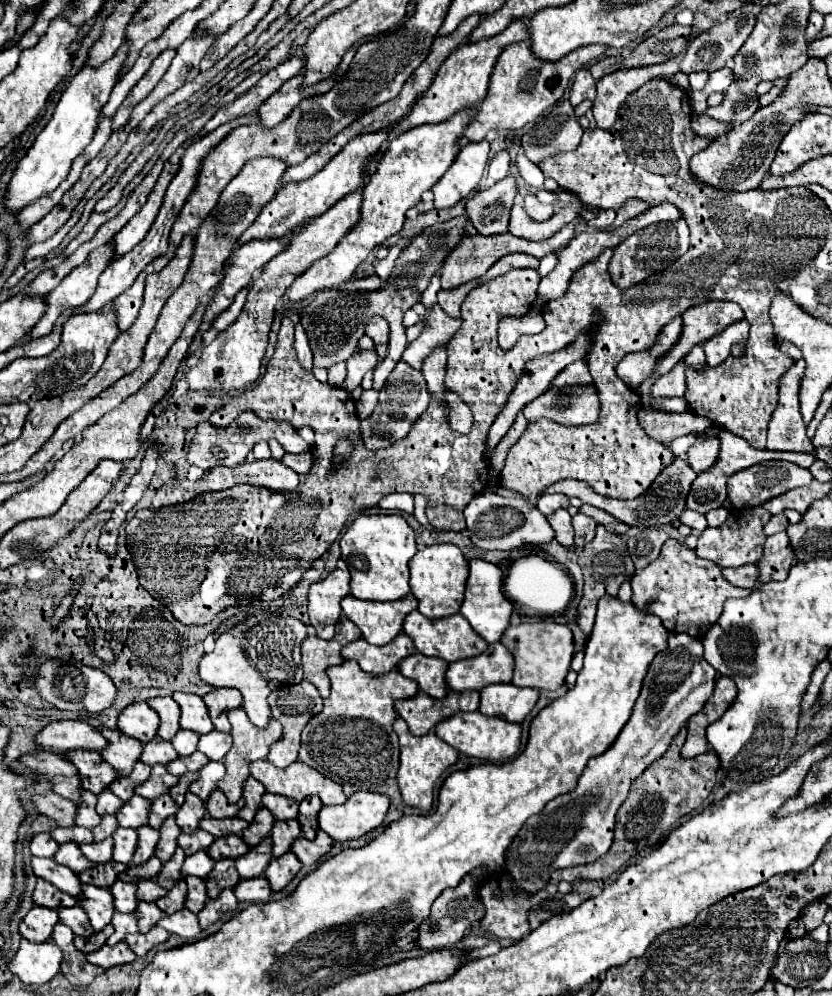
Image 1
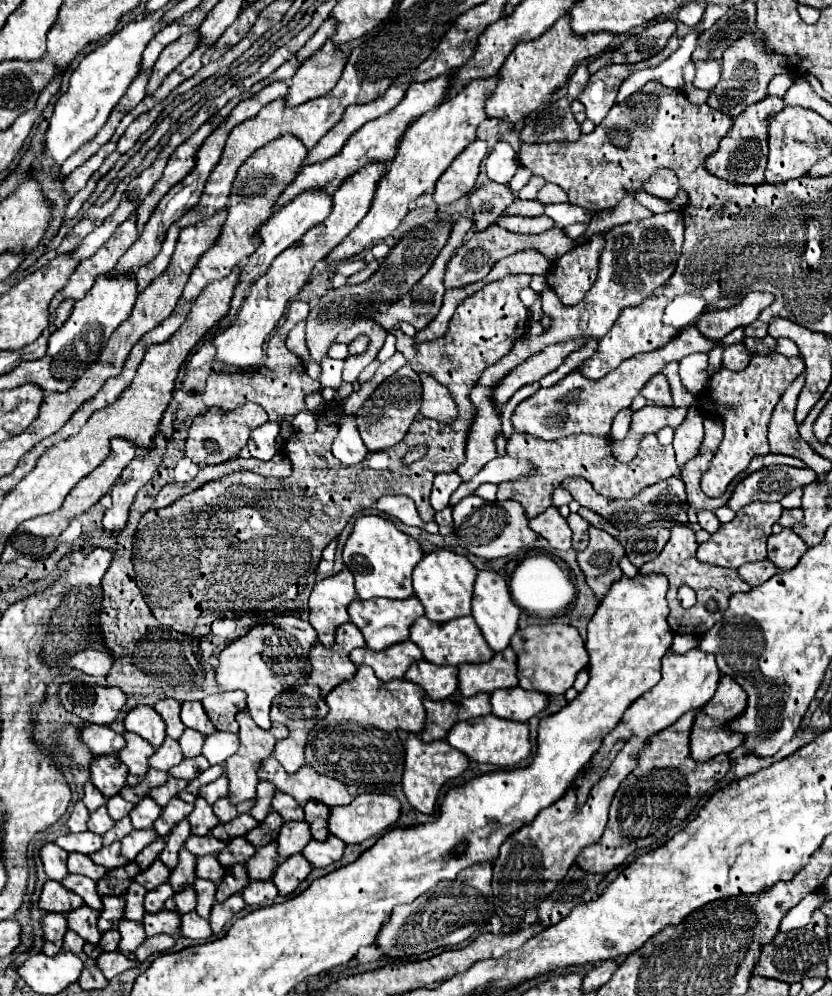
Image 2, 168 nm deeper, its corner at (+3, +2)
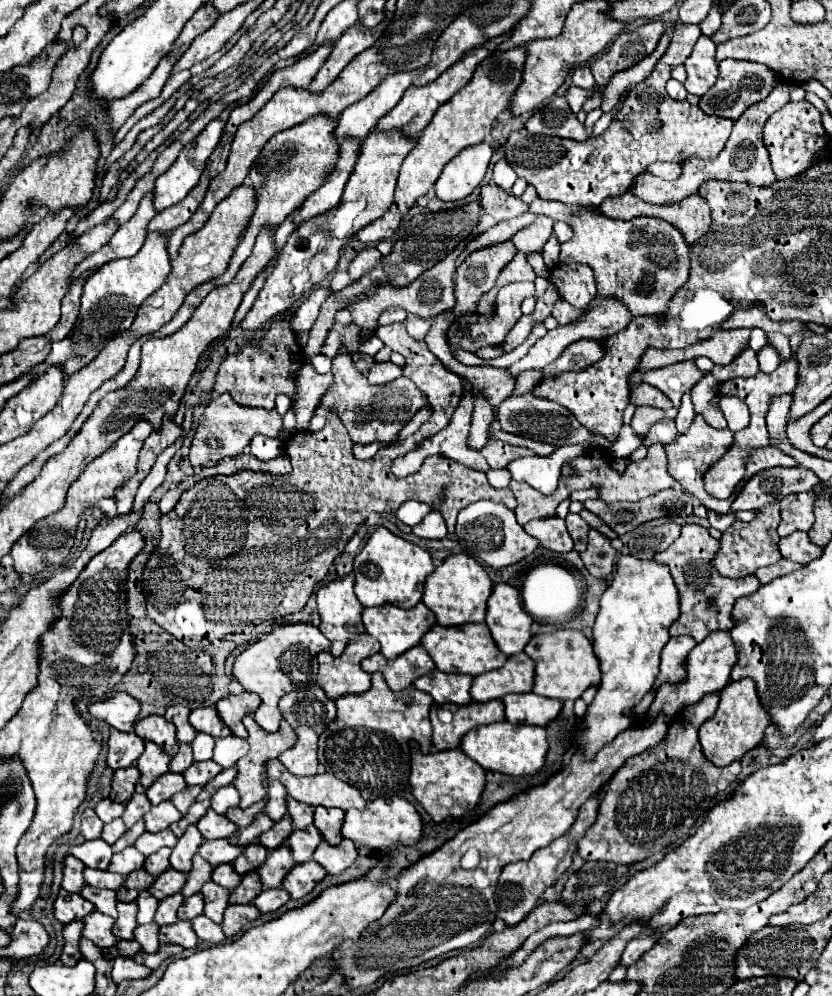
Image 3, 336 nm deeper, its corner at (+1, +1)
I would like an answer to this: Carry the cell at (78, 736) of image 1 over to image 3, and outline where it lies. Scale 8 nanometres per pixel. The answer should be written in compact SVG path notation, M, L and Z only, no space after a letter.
M110 728L108 766L112 770L132 766L142 754L142 748L144 748L144 740L134 732L118 732L116 728Z

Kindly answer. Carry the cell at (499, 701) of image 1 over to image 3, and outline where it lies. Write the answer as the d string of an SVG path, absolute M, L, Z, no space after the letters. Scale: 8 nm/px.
M532 692L518 694L518 696L504 696L502 702L506 706L506 720L510 724L546 726L550 720L558 716L562 708L562 702L536 696Z

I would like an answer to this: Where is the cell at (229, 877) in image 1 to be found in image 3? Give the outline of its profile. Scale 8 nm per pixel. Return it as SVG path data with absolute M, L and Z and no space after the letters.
M254 870L242 876L242 882L232 890L230 904L250 904L254 896L258 896L258 892L262 892L262 884L260 884L258 872Z

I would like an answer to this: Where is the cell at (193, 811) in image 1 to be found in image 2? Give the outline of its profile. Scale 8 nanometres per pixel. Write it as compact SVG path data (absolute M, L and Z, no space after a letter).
M198 797L194 803L194 811L188 817L190 825L192 825L192 833L194 835L208 835L212 831L212 827L216 827L220 823L220 819L214 815L212 807L206 803L206 799Z

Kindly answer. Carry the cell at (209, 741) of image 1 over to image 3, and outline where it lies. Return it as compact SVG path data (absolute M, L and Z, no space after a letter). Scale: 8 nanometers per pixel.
M226 736L218 738L214 746L214 756L212 760L220 764L222 768L232 768L244 754L248 752L248 742L236 736Z

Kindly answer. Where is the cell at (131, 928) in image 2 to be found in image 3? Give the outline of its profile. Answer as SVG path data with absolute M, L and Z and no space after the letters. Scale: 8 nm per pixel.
M150 922L150 924L144 924L144 926L136 926L134 930L134 940L142 946L142 952L156 952L160 942L158 942L158 924Z

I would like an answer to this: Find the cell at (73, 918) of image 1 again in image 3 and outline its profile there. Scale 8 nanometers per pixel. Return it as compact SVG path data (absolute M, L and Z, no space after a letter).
M90 912L88 916L84 916L84 930L82 930L82 936L92 940L96 946L100 948L110 948L116 944L116 938L114 934L110 932L112 924L114 924L114 918L106 916L106 914L100 914L100 912Z

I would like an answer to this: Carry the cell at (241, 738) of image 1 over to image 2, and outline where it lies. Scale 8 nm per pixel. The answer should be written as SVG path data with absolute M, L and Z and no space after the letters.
M240 711L236 715L236 721L240 725L240 749L238 753L234 753L224 765L226 765L226 775L228 775L228 781L230 781L230 803L232 805L238 805L242 801L248 801L248 799L254 799L256 797L256 785L258 785L258 769L260 769L260 763L272 755L274 751L274 745L276 741L280 739L286 739L288 737L288 727L284 727L282 723L272 723L272 729L264 731L260 729L252 717L246 713L246 711Z

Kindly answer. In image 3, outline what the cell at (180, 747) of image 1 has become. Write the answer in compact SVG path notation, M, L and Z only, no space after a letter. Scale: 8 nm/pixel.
M196 734L194 742L190 744L194 750L194 760L210 760L212 758L212 750L214 750L214 738L206 736L206 734Z

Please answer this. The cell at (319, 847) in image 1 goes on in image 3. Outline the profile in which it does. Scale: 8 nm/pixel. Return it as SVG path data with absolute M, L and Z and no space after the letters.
M342 840L340 846L330 846L328 842L322 842L316 852L314 860L326 868L328 874L340 874L348 866L354 864L358 854L358 846L352 840Z

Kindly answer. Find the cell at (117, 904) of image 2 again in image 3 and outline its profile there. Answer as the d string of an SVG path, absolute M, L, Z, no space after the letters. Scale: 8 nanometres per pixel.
M118 902L118 918L112 926L112 934L120 940L132 940L132 932L136 928L136 902Z

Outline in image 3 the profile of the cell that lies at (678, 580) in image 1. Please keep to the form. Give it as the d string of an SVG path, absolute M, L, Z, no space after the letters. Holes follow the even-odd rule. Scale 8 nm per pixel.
M686 524L682 526L680 536L668 546L668 550L654 556L656 562L662 562L670 568L670 574L674 578L674 584L680 596L680 616L670 626L670 636L686 634L686 636L692 636L696 642L702 642L712 632L730 630L734 626L730 618L734 602L740 596L752 594L760 588L760 582L756 576L746 576L736 580L720 576L712 564L716 550L718 550L718 540L714 540L706 528L702 528L700 524ZM710 600L714 600L714 606L710 604Z

